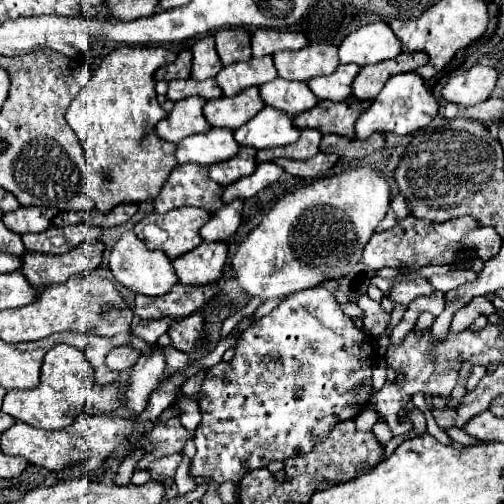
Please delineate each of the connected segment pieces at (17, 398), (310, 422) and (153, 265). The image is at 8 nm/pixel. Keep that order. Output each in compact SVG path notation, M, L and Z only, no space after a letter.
M55 345L43 359L39 387L7 391L1 409L17 421L39 429L63 429L81 415L93 385L93 367L87 363L83 351L73 345Z
M313 287L313 289L305 289L305 291L297 291L289 297L285 297L269 315L265 315L263 319L255 321L249 329L245 329L235 345L235 357L225 363L217 363L215 367L211 367L205 375L205 381L203 381L203 387L197 395L199 399L199 409L201 409L201 423L195 431L195 447L197 447L197 453L191 461L191 477L211 477L215 483L225 483L225 481L233 481L233 483L239 483L241 477L245 477L249 471L253 469L259 469L259 467L267 467L271 461L279 459L279 461L285 461L289 457L299 457L299 455L305 455L309 453L317 443L321 443L329 433L331 429L341 423L341 421L347 421L347 419L353 419L357 413L359 413L359 407L365 405L369 399L371 399L371 377L365 377L367 369L373 365L373 347L367 345L367 335L357 329L353 325L353 319L347 317L339 305L339 301L335 299L333 291L329 291L327 287Z
M125 231L121 235L121 239L113 245L113 249L109 253L109 269L121 285L125 285L127 289L131 289L135 293L151 295L151 297L165 295L179 281L175 275L175 269L171 267L169 257L163 251L147 249L145 241L137 239L137 235L133 231Z

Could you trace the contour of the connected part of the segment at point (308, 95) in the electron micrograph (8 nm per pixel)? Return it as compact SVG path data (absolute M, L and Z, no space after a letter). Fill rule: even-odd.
M275 77L269 83L263 83L259 87L261 99L265 105L275 107L279 111L285 111L289 117L299 115L311 107L317 105L317 97L311 93L307 83L303 81L287 81L281 77Z

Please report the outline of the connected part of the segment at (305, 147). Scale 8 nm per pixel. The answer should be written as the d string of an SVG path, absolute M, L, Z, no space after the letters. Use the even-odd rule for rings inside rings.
M303 129L301 137L297 139L297 143L293 145L285 145L285 147L273 147L273 149L261 149L257 153L257 163L267 163L267 161L275 161L279 157L285 159L309 159L313 155L319 153L319 141L321 141L321 133L315 129Z

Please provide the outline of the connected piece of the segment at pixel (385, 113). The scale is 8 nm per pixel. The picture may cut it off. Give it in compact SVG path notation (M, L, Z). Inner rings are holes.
M399 73L385 83L381 93L373 99L371 107L359 115L355 123L355 137L367 139L373 133L389 133L389 131L407 135L429 125L431 119L437 115L437 111L439 111L439 105L431 95L431 91L427 89L427 85L423 83L423 79L415 73Z

